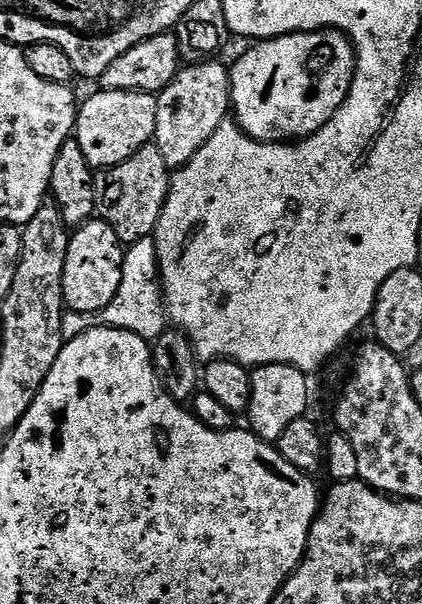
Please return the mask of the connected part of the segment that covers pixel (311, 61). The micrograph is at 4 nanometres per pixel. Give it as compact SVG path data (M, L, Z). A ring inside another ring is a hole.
M333 30L288 32L259 40L262 41L252 45L235 64L229 65L233 119L247 136L261 144L297 142L305 140L307 136L314 136L348 98L356 67L354 45L342 32Z

